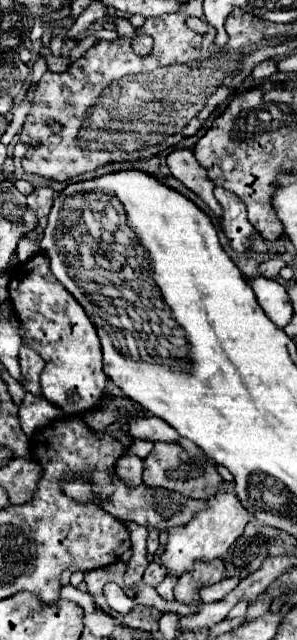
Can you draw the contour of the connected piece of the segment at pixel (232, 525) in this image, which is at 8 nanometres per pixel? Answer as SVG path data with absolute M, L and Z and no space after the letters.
M234 492L212 496L208 502L208 510L196 512L196 516L184 528L176 528L176 532L168 534L168 544L160 556L162 564L168 568L168 576L180 578L182 574L190 572L196 562L212 562L214 558L224 556L250 522L248 510L240 504Z

